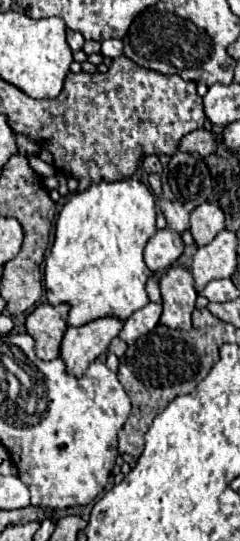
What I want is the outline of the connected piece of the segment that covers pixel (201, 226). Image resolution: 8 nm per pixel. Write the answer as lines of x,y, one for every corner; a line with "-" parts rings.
204,202
192,210
190,232
198,246
210,244
214,240
214,236
222,230
224,230
224,212
218,206

